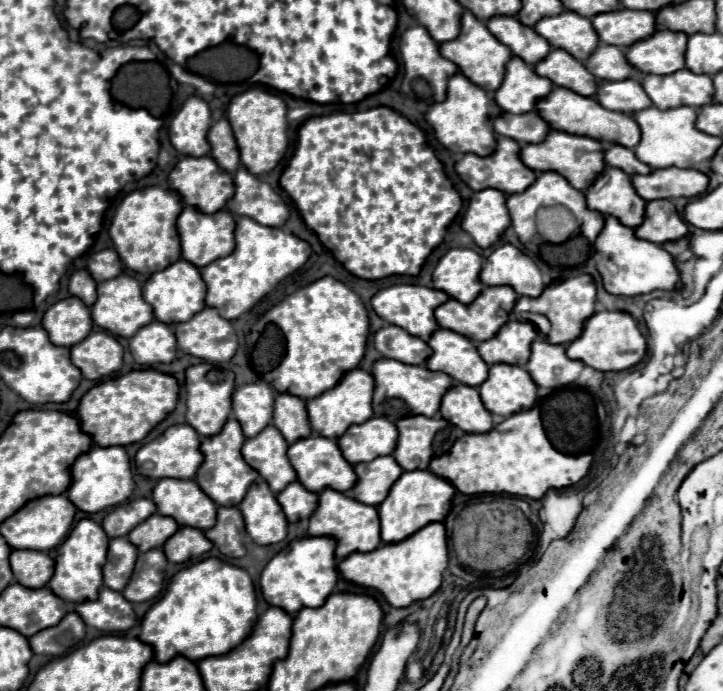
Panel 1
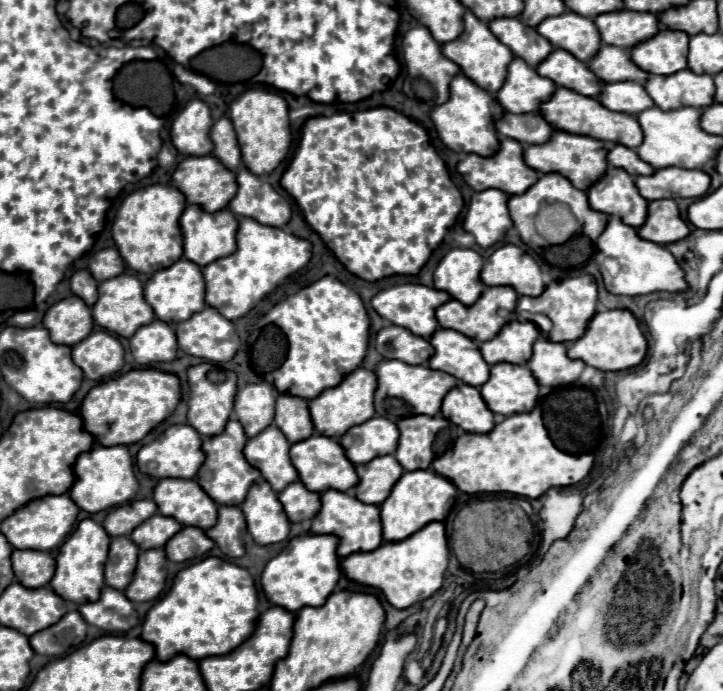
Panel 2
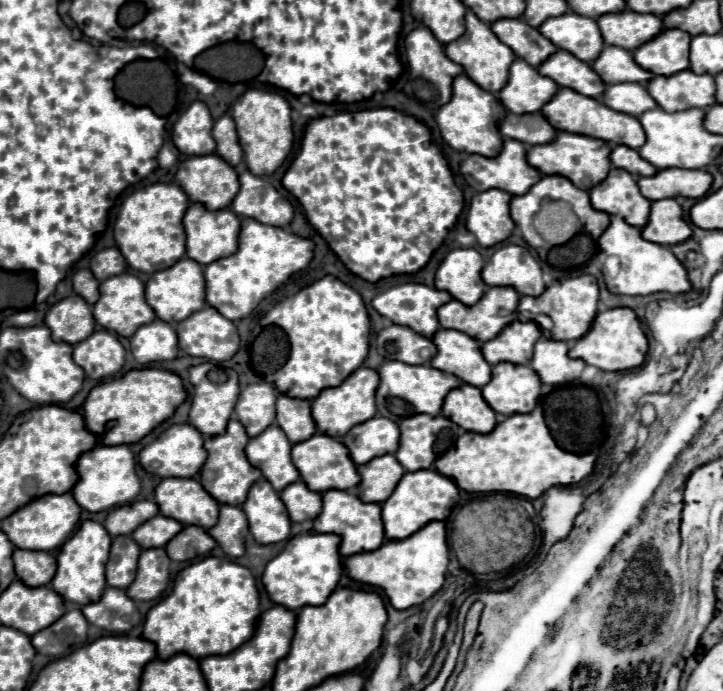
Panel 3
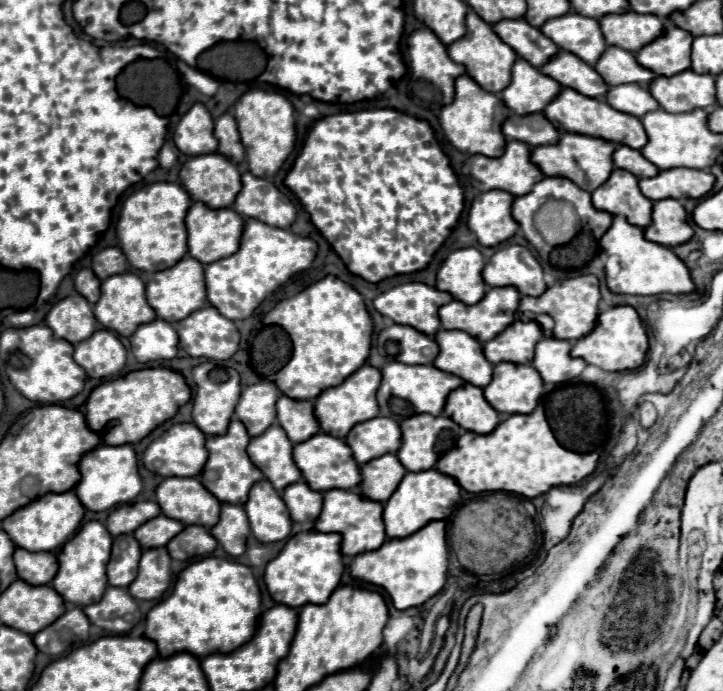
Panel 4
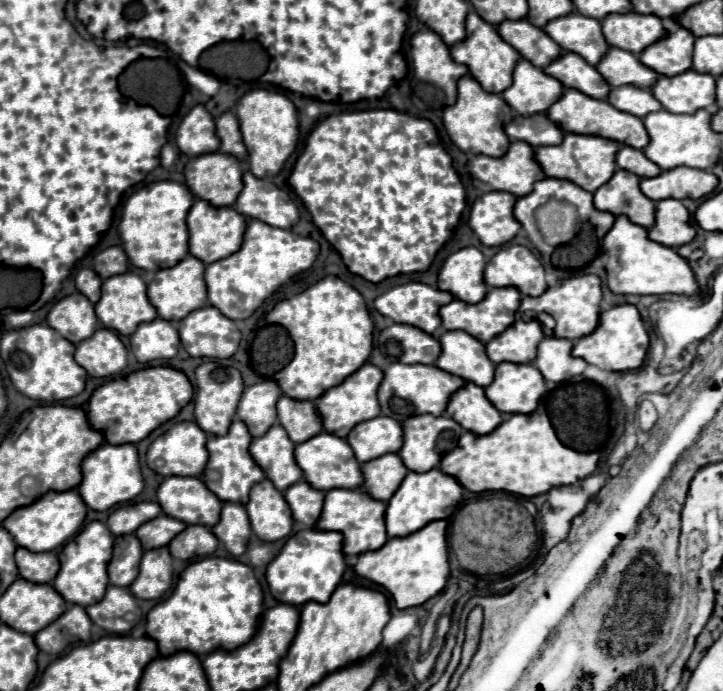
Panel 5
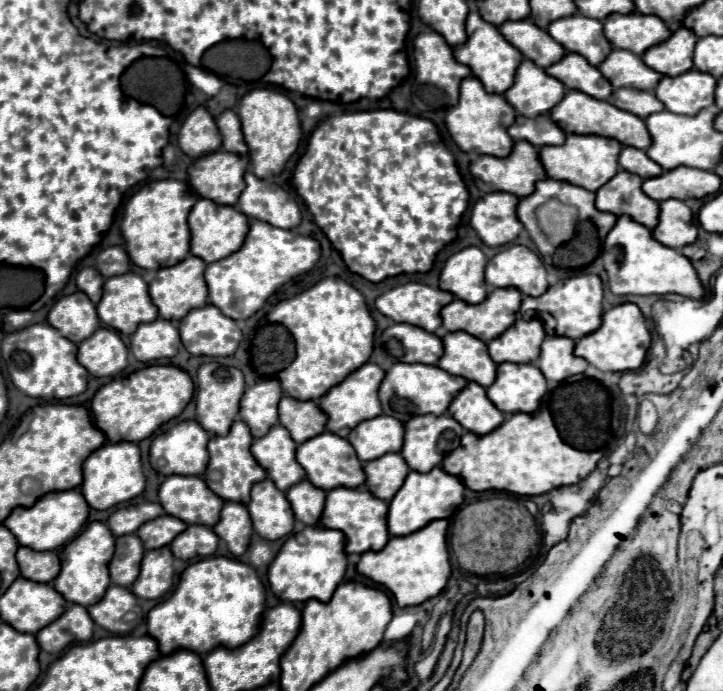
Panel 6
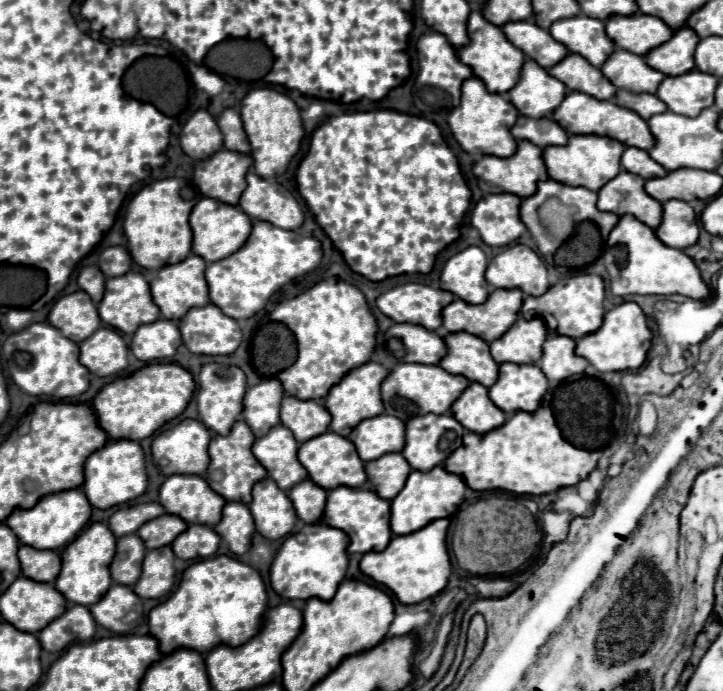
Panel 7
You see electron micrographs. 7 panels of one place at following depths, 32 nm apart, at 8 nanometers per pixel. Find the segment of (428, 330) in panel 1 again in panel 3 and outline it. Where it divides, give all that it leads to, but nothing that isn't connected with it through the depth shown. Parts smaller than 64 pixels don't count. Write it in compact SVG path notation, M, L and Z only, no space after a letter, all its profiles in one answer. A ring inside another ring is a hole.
M408 282L408 284L400 284L400 286L394 286L382 294L378 294L374 300L372 300L372 306L386 318L390 318L394 324L400 324L400 326L408 326L412 328L414 332L422 334L422 336L428 336L432 338L438 330L438 316L436 316L436 310L450 302L452 296L448 292L440 292L436 288L430 288L430 286L424 286L424 284L416 284L416 282Z

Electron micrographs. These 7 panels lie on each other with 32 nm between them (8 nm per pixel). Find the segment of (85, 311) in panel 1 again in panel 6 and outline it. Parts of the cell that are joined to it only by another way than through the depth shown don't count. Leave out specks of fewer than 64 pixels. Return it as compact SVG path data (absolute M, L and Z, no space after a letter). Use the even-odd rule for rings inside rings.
M74 292L70 296L62 296L48 314L48 324L62 332L64 338L78 344L92 336L92 332L100 326L100 318L96 314L96 306L84 292Z

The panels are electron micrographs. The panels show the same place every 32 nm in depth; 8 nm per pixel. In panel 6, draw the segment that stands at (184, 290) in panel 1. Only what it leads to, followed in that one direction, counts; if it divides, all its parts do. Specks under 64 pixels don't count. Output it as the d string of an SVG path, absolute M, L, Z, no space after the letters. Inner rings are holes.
M190 254L176 266L158 270L156 278L150 282L150 296L152 296L152 302L158 306L158 312L162 318L178 322L190 310L202 308L208 304L208 288L206 288L206 280L204 280L204 268L206 268L206 262L200 260L198 256Z

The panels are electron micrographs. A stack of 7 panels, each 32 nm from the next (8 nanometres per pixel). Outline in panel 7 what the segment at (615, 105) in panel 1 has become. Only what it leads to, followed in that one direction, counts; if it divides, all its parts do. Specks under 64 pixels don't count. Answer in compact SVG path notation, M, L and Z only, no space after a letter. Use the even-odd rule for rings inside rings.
M618 90L614 96L614 102L618 106L634 110L644 120L650 120L654 114L662 114L668 110L668 106L656 94L636 94L628 90Z

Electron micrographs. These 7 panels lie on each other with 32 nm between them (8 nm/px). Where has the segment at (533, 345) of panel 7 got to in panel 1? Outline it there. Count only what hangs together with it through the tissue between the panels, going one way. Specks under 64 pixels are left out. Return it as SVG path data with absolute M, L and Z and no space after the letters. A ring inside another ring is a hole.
M510 320L500 328L500 332L478 344L478 352L486 364L516 364L526 366L530 356L530 346L536 340L538 330L530 322L518 322Z

